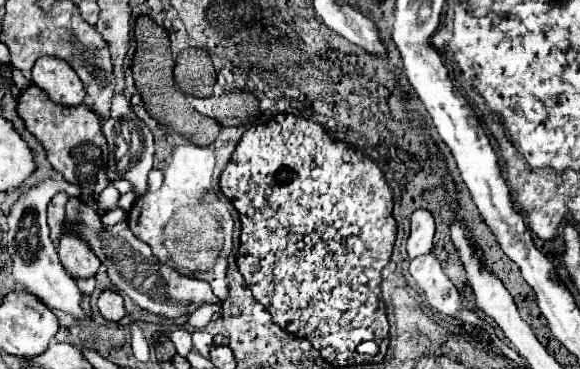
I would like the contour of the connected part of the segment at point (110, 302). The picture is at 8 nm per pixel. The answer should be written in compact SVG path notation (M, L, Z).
M105 291L99 295L99 301L97 301L97 307L101 311L101 315L109 321L117 321L125 309L121 307L121 295L119 293L111 293L111 291Z

